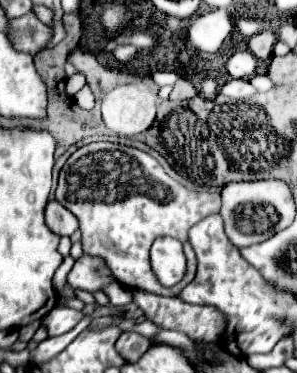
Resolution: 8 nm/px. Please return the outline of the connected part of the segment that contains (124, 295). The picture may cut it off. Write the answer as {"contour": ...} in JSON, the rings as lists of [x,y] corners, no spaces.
{"contour":[[[120,282],[108,286],[104,292],[108,294],[112,306],[126,306],[132,302],[132,290],[129,290],[126,286],[122,286]]]}

